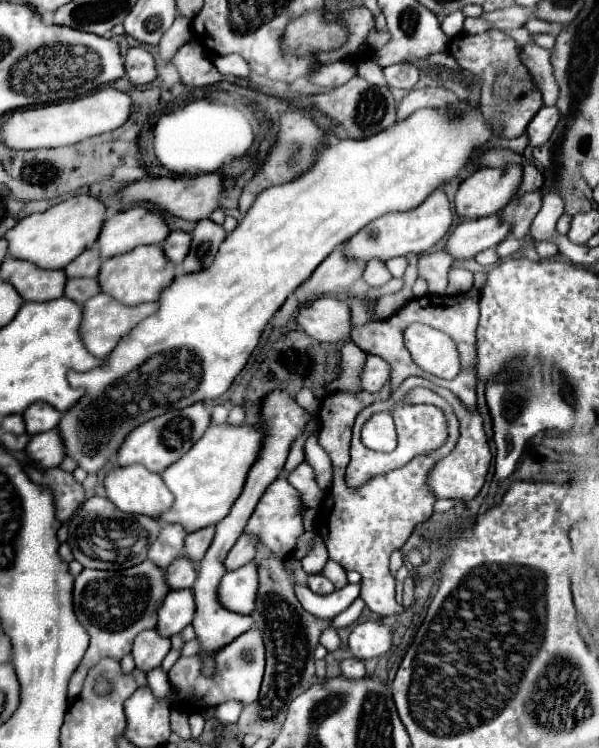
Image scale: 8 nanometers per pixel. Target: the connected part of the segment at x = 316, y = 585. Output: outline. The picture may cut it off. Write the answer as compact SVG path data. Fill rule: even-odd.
M313 573L313 575L309 575L309 577L307 577L307 585L309 585L309 589L315 591L315 593L331 593L331 591L335 589L333 583L331 583L323 573Z

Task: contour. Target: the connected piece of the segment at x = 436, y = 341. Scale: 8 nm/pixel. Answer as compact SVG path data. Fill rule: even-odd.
M413 323L405 331L405 345L413 359L439 377L455 377L461 371L457 343L435 327Z

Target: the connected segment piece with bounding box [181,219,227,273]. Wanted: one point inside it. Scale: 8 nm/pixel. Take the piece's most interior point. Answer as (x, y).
(207, 235)

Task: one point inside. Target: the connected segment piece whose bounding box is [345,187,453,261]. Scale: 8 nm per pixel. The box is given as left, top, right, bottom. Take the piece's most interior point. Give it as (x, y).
(416, 231)

